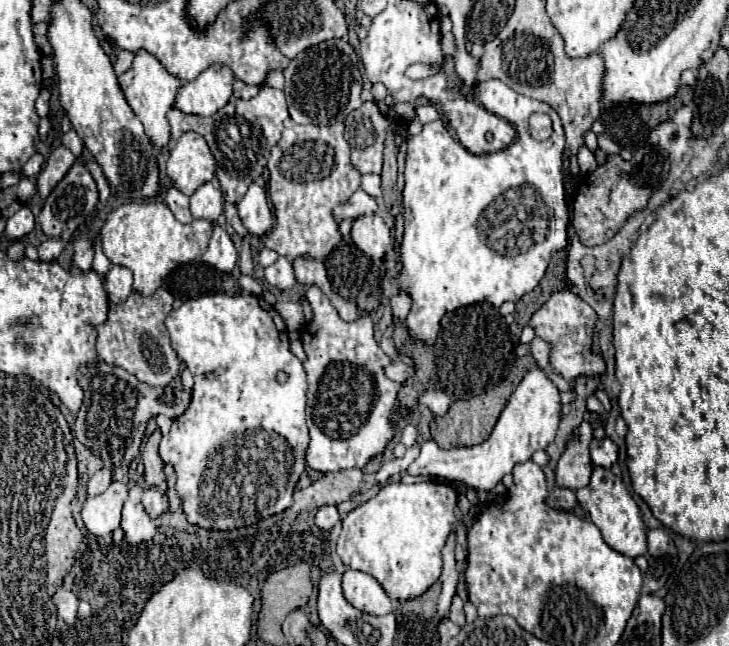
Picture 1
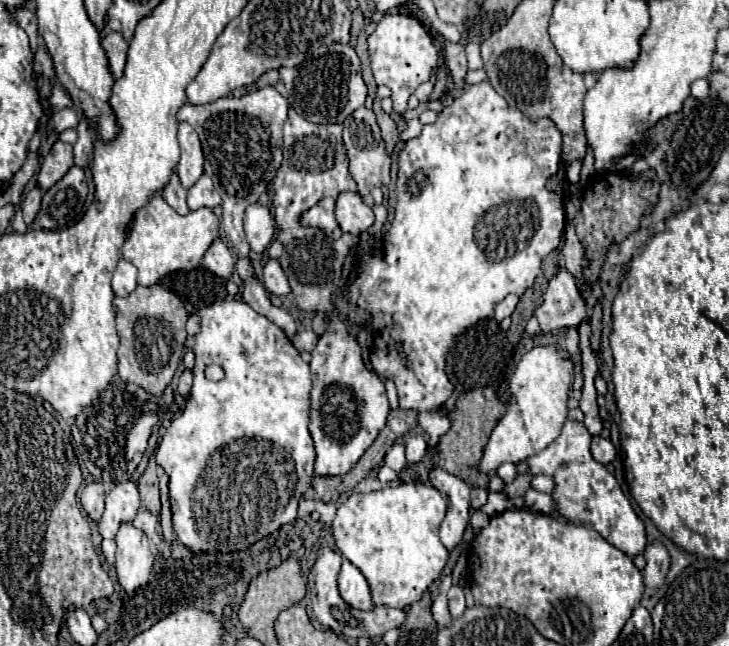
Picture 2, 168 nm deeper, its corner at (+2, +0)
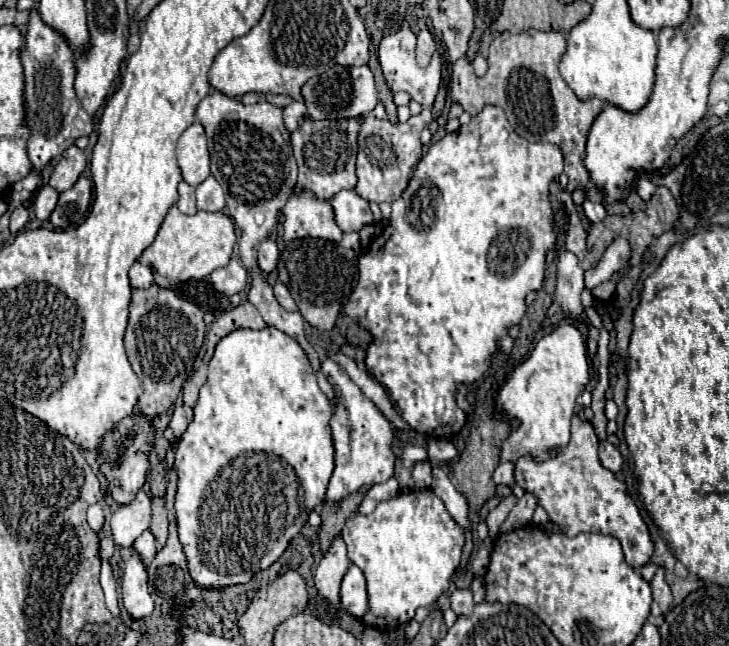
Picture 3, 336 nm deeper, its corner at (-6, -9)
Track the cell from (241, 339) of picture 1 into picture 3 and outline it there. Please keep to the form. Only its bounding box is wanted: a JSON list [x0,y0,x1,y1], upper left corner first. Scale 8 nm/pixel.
[174,326,334,588]

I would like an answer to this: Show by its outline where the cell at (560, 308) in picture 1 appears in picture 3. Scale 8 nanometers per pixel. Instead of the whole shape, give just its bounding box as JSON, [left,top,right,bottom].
[556,252,584,318]

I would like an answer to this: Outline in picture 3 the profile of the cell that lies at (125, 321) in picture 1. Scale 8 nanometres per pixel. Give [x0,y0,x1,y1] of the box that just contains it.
[124,284,206,418]

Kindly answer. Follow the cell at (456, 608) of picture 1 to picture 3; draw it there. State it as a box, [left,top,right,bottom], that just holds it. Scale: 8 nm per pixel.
[450,590,474,616]

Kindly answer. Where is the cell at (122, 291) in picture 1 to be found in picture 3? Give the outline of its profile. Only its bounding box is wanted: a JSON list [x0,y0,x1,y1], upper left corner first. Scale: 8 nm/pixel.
[130,262,154,288]

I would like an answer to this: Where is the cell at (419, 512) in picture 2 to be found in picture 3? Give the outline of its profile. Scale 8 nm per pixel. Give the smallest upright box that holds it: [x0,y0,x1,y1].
[342,490,464,628]

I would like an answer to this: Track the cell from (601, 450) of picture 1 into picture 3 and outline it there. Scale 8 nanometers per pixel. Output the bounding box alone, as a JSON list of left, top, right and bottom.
[600,442,622,472]

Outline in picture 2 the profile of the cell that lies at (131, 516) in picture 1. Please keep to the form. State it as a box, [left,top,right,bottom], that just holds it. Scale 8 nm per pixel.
[116,523,154,593]

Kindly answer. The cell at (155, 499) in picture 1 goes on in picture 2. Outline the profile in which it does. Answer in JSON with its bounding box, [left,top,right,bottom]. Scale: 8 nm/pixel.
[132,507,158,535]

